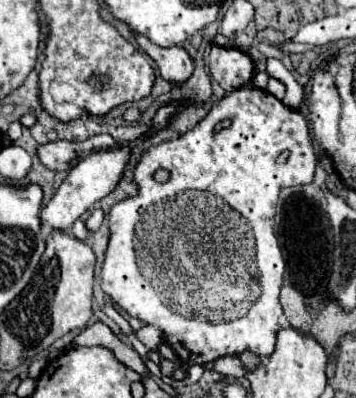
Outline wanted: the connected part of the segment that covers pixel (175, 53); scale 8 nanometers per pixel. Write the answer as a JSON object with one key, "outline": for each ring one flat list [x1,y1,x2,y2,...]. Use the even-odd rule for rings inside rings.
{"outline":[[133,30,133,36,137,38,137,44,157,62,157,66,161,70,161,76,165,80,181,82,181,80,187,80,193,74,193,60,183,46,163,48,163,46,153,44,147,36,143,36,135,30]]}

